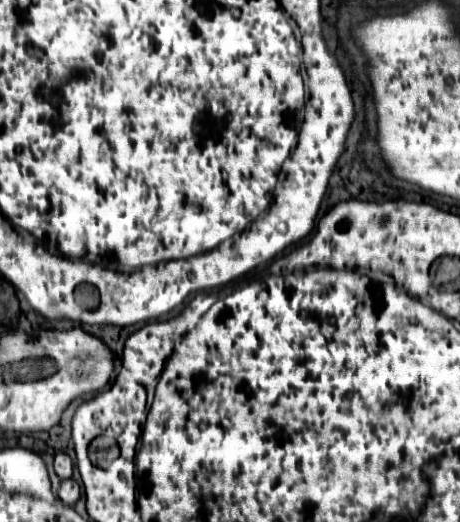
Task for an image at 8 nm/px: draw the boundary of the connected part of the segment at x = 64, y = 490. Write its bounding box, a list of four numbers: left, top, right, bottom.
[59,478,81,504]

